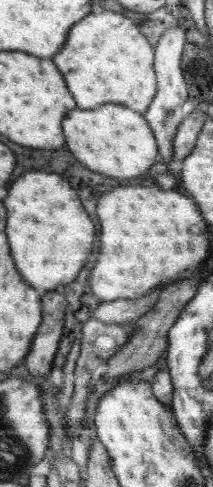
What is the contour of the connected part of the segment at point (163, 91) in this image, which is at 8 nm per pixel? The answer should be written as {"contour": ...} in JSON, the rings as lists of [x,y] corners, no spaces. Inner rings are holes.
{"contour":[[[178,25],[165,31],[158,40],[155,45],[157,47],[157,56],[154,62],[158,78],[158,91],[156,97],[153,98],[153,102],[149,105],[149,109],[146,110],[146,113],[143,113],[145,119],[153,126],[154,135],[160,146],[162,163],[167,166],[173,161],[173,139],[176,137],[181,123],[185,121],[185,113],[180,108],[186,101],[189,101],[187,83],[181,68],[181,58],[185,43],[184,30],[179,28]]]}

